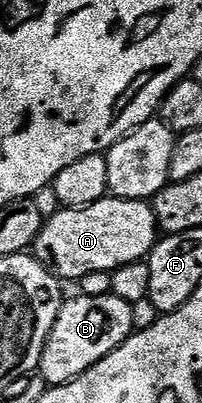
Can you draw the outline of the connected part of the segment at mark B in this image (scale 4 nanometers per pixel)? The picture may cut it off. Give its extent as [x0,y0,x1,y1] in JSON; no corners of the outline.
[38,293,133,386]

